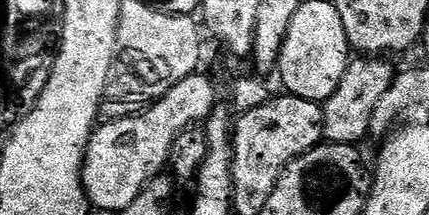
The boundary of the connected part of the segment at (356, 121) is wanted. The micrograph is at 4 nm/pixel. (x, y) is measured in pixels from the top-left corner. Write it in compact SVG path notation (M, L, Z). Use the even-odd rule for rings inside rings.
M358 56L351 60L340 84L336 84L336 92L332 92L332 96L322 106L322 136L325 141L353 146L361 143L361 138L370 134L372 112L376 112L376 104L380 104L384 92L388 92L388 88L394 83L396 77L396 69L394 70L394 66L390 62L393 61L382 56Z

